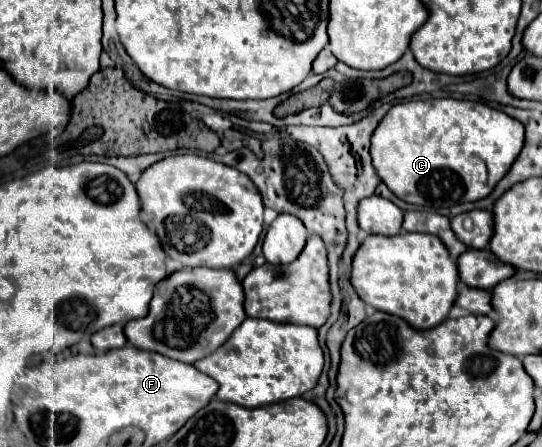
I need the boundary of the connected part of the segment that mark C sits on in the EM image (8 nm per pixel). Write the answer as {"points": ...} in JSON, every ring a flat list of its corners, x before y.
{"points":[[435,98,395,104,371,138,373,166,393,194,409,204,449,208,493,192,525,142,525,126,481,102]]}

